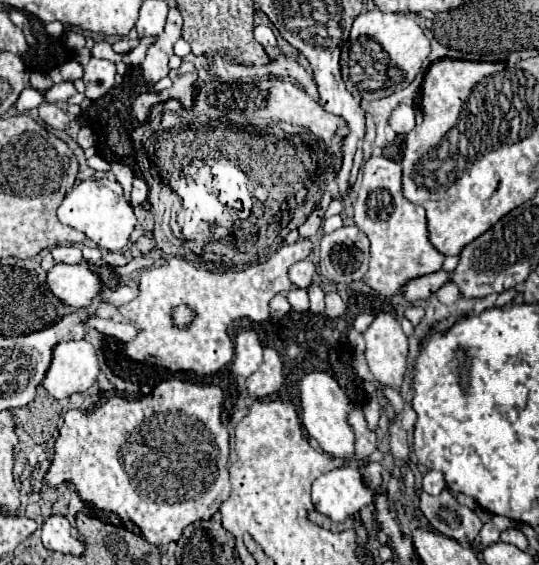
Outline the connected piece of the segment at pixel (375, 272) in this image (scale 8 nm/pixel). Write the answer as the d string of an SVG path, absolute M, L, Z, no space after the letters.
M370 157L364 165L362 185L354 205L354 223L370 239L370 269L364 275L364 283L378 295L392 297L418 277L436 273L442 269L444 253L440 253L428 233L426 211L410 203L402 193L402 165L386 157Z

